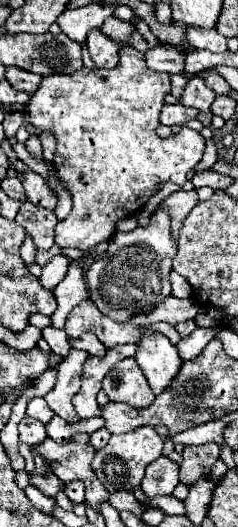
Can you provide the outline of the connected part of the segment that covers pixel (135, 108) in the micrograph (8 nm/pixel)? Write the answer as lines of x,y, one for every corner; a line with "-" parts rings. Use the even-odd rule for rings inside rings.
120,49
120,61
114,69
78,69
70,75
48,75
42,77
40,89
32,95
28,103
30,125
36,127
36,135
52,133
56,137
56,157
54,169
64,181
66,189
72,193
74,207
66,221
56,225
56,245
74,247
88,251
102,241
110,241
114,235
114,225
142,211
150,195
164,181
184,185
188,173
200,163
204,151
204,139
198,131
182,129
178,135
160,139
156,135
158,115
164,105
164,97
170,91
170,75
158,73
146,67
144,55
136,49

